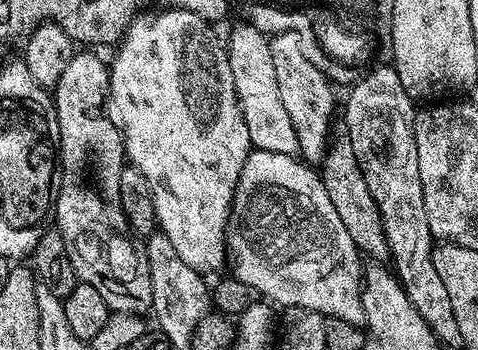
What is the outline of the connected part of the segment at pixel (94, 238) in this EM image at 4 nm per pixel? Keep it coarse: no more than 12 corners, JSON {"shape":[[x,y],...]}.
{"shape":[[109,65],[55,84],[54,224],[111,313],[146,314],[147,254],[124,232]]}

